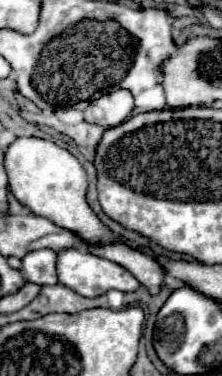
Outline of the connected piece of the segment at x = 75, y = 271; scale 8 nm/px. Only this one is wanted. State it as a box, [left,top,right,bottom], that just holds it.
[56,249,140,297]

